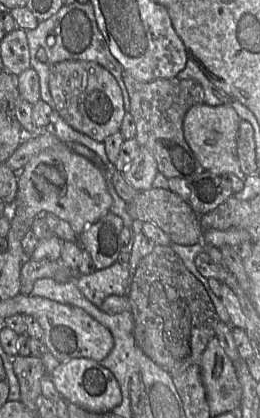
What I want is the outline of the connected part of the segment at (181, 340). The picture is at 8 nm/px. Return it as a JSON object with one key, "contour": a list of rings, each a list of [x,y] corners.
{"contour":[[[156,245],[151,253],[141,258],[131,285],[129,285],[128,297],[131,304],[133,330],[136,344],[152,361],[169,374],[179,374],[191,365],[199,365],[207,343],[216,336],[215,329],[217,324],[220,322],[220,319],[216,313],[213,302],[204,288],[204,285],[187,269],[182,259],[175,253],[170,245]]]}

